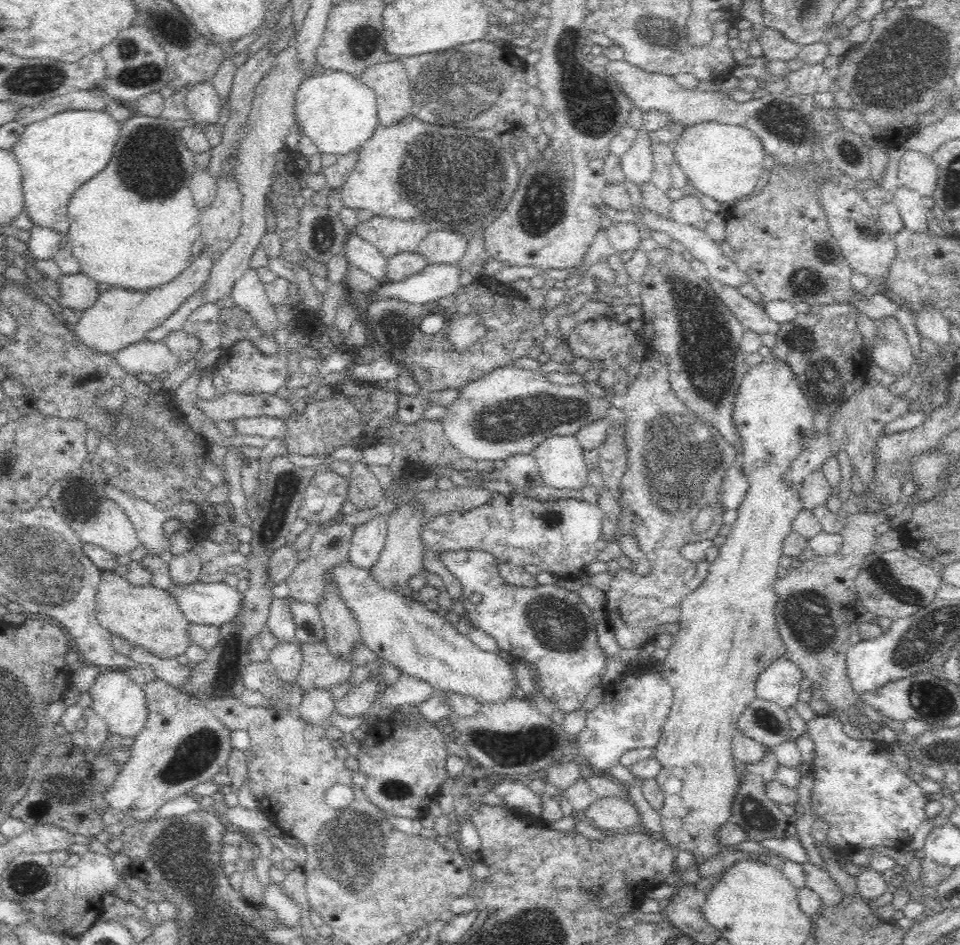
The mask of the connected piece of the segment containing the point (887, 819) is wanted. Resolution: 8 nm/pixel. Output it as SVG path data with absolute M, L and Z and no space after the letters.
M817 716L807 722L807 733L814 744L814 762L810 768L810 776L814 778L811 790L810 806L814 815L828 822L828 845L834 849L857 847L863 851L874 852L878 847L901 849L913 839L921 822L927 818L924 807L929 800L928 793L912 782L890 760L888 744L880 744L866 739L849 738L843 731L843 724L837 717Z

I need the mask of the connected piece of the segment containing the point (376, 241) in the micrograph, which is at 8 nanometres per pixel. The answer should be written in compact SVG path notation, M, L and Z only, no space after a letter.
M374 216L360 222L355 230L355 234L360 239L366 240L366 243L374 246L386 260L390 260L402 252L417 252L418 246L430 232L430 226L419 219L399 220L382 216Z

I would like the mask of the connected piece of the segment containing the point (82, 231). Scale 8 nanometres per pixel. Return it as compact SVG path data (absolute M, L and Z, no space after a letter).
M134 115L132 118L121 123L119 137L115 144L112 160L110 160L108 168L102 170L100 176L94 176L88 184L84 184L82 188L78 188L78 190L74 192L68 206L70 228L66 236L68 236L68 245L70 245L72 253L74 253L74 257L78 259L82 274L86 274L98 284L107 284L111 290L124 288L125 290L148 292L149 290L154 290L154 288L162 288L164 284L170 284L172 280L178 278L178 276L188 268L190 259L192 258L194 242L200 238L201 226L200 210L194 203L194 200L192 200L192 192L190 192L190 178L192 171L196 168L194 155L195 153L184 144L184 141L181 139L178 130L171 120L163 119L161 116L152 118L149 116Z

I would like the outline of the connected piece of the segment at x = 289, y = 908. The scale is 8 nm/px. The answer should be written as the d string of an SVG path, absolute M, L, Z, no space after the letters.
M271 882L264 888L264 898L259 906L273 910L276 917L289 928L300 929L301 906L290 900L278 883Z

